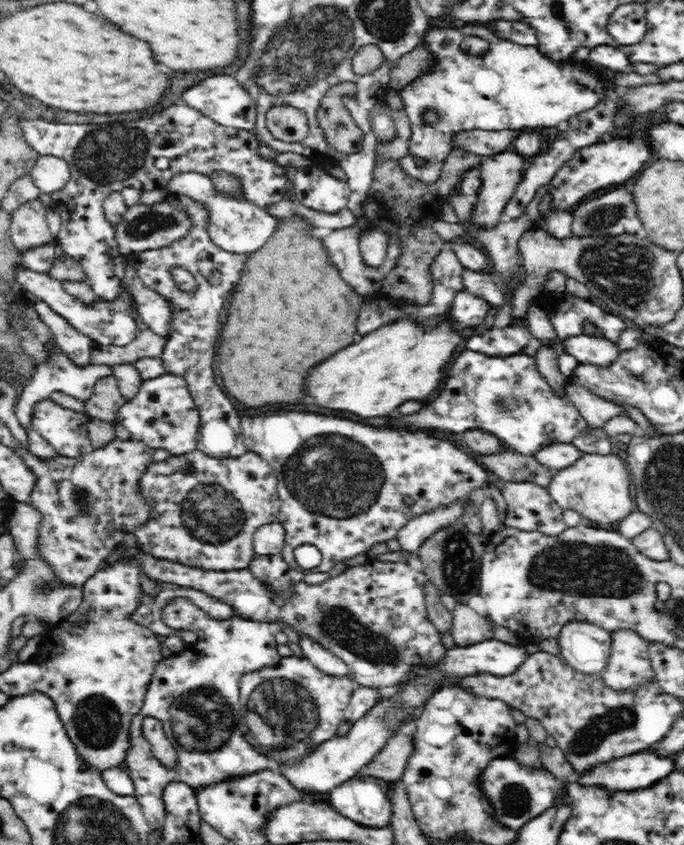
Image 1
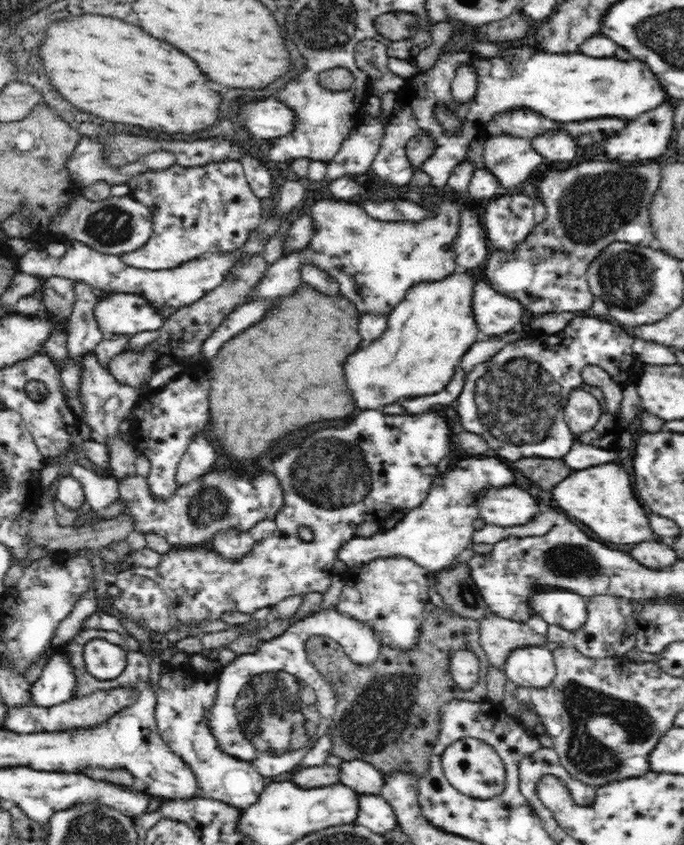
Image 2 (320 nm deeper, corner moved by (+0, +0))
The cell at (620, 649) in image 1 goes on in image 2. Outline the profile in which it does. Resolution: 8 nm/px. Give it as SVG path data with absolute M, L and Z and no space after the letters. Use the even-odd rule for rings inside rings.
M594 594L585 598L588 608L586 622L578 630L572 630L572 646L588 658L624 657L625 652L636 647L638 629L632 606L623 597L609 594Z

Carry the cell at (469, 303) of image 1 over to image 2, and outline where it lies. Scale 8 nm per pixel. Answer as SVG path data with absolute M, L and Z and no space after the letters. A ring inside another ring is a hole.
M476 281L472 308L479 330L499 337L525 322L520 301L500 294L487 281Z

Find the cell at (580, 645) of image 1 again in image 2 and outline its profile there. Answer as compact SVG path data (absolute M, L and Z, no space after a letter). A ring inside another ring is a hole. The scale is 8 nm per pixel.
M546 590L546 594L534 593L534 615L543 618L549 625L561 626L564 630L578 630L585 624L588 608L585 597L571 590Z

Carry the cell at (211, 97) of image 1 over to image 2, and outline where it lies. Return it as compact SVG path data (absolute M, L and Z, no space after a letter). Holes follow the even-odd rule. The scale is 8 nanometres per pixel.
M260 98L256 102L248 102L238 120L248 127L250 133L258 138L282 138L292 134L297 121L295 112L276 98Z

